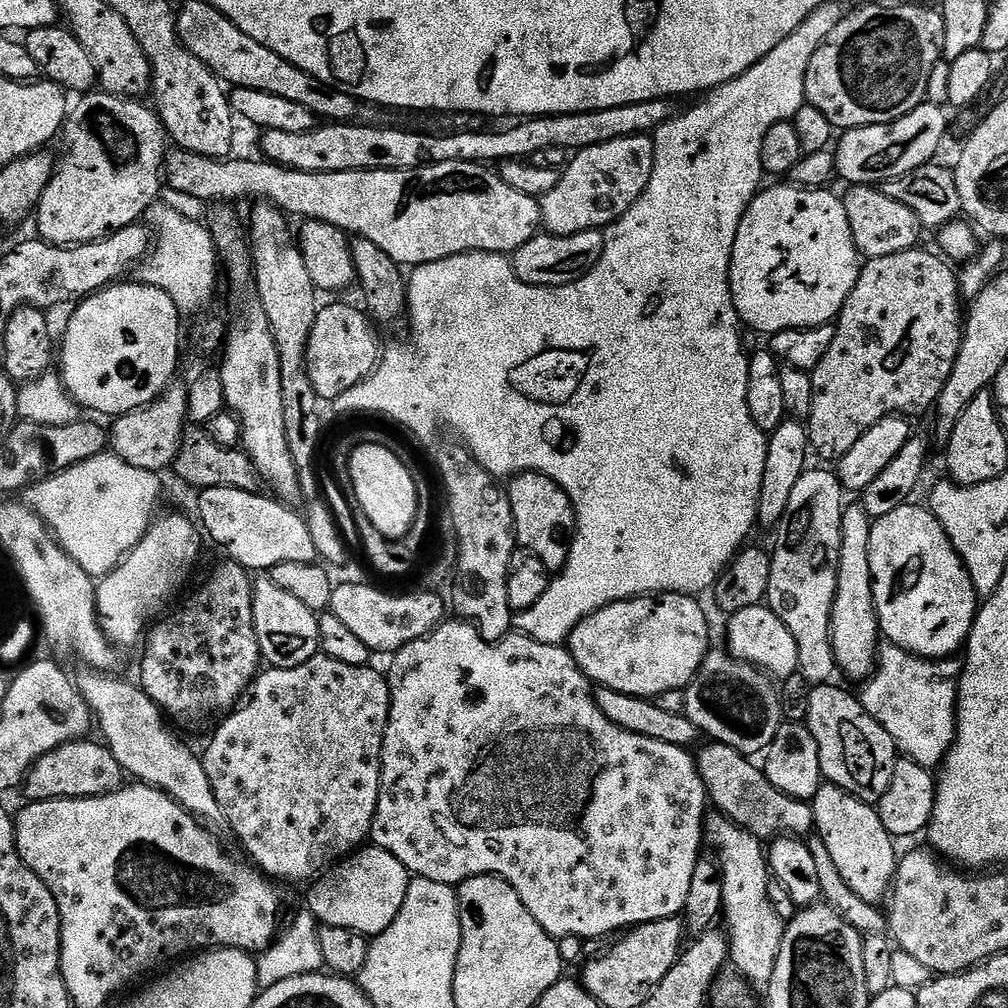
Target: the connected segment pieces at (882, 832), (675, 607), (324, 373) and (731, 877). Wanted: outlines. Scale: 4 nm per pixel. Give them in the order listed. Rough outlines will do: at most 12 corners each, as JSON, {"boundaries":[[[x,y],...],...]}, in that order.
{"boundaries":[[[827,782],[815,835],[860,900],[885,903],[897,841],[873,805]],[[695,595],[590,614],[566,647],[593,685],[687,689],[708,657]],[[323,305],[306,346],[321,401],[339,401],[380,363],[377,329]],[[723,814],[720,851],[730,964],[766,986],[786,921],[772,909],[765,845]]]}

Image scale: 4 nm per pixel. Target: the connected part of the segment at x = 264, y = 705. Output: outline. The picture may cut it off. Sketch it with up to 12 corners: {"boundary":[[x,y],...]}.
{"boundary":[[265,667],[202,752],[247,859],[371,837],[387,675]]}

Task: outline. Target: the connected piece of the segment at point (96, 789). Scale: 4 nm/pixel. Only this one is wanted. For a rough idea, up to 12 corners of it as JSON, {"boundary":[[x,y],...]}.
{"boundary":[[71,740],[23,777],[29,801],[105,796],[126,780],[103,742]]}

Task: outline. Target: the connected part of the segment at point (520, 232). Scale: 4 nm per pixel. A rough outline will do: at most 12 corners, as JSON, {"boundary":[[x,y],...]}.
{"boundary":[[173,147],[192,200],[272,204],[401,266],[517,252],[540,202],[491,167],[303,172]]}

